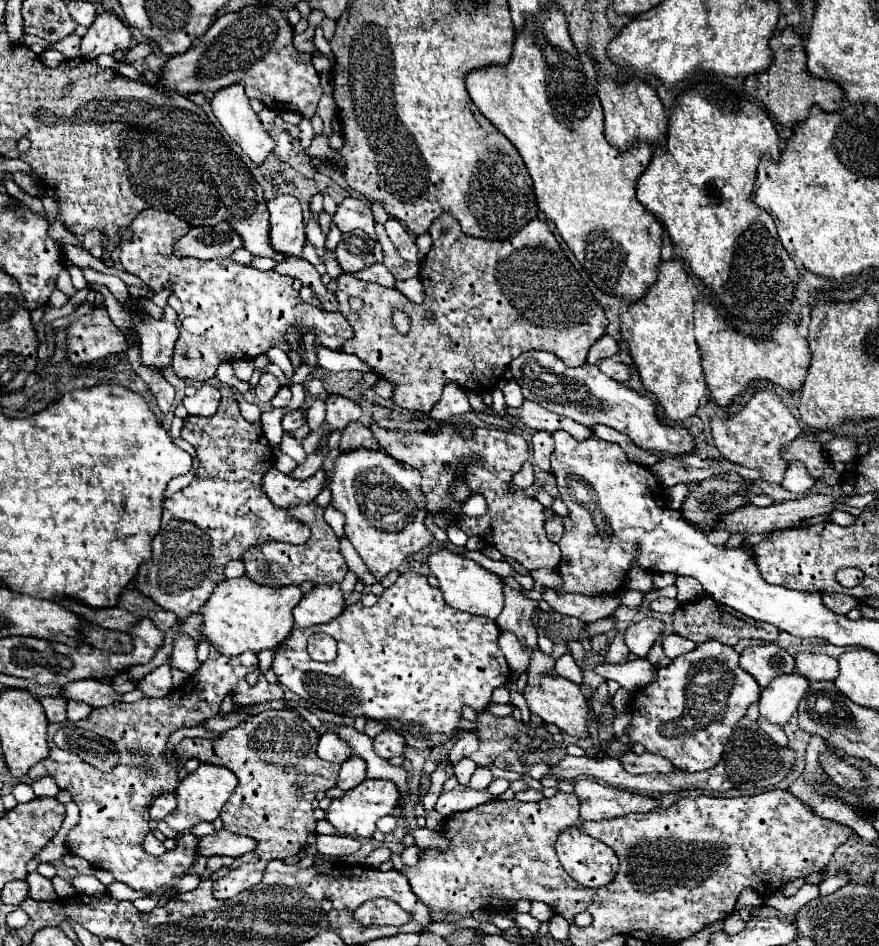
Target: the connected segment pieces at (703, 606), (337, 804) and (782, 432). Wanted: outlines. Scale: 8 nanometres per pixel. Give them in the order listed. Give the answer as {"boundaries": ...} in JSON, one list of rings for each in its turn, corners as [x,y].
{"boundaries":[[[[700,597],[692,603],[682,603],[674,611],[674,629],[680,637],[686,637],[686,639],[696,641],[696,643],[716,639],[724,645],[736,645],[740,639],[760,639],[760,641],[768,641],[768,643],[778,639],[778,629],[776,627],[772,627],[768,623],[756,623],[754,619],[744,617],[742,613],[738,613],[730,607],[724,607],[710,597]]],[[[366,779],[352,791],[346,791],[342,799],[332,799],[326,819],[338,829],[340,835],[350,837],[372,837],[376,831],[376,821],[384,815],[392,815],[400,805],[400,791],[392,781],[386,779]]],[[[756,389],[752,399],[732,417],[712,417],[710,419],[712,437],[718,447],[718,451],[732,463],[758,469],[762,471],[760,479],[770,483],[780,483],[786,471],[786,461],[782,459],[782,447],[790,441],[794,441],[802,431],[796,421],[796,417],[790,413],[790,409],[784,405],[780,395],[776,395],[772,389]]]]}

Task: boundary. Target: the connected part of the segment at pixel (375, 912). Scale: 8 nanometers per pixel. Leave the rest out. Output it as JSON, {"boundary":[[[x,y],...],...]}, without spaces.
{"boundary":[[[380,897],[360,905],[354,911],[354,919],[362,925],[404,925],[410,917],[397,903]]]}

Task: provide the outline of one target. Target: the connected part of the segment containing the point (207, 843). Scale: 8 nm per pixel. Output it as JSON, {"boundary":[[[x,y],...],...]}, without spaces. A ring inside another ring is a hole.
{"boundary":[[[226,829],[218,833],[210,833],[206,837],[200,837],[198,841],[198,855],[212,857],[212,855],[226,855],[226,857],[240,857],[248,851],[254,851],[256,841],[250,837],[234,835]]]}

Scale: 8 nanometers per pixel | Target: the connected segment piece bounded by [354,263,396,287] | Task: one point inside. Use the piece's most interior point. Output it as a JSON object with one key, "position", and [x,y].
{"position":[377,273]}

